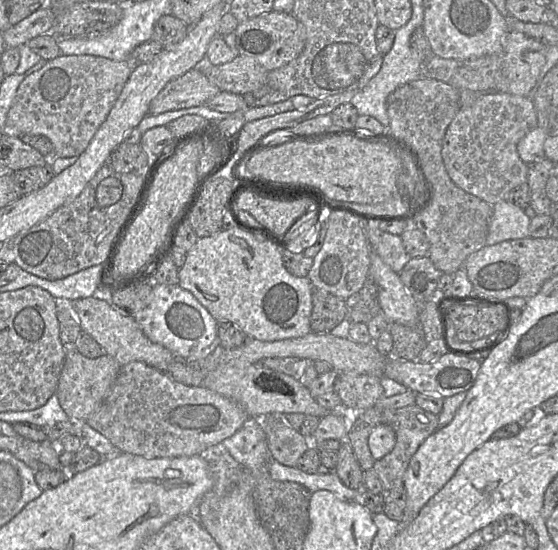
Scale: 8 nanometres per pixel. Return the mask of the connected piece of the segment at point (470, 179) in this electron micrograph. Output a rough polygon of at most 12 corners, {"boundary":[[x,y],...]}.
{"boundary":[[479,94],[446,130],[450,179],[490,205],[527,183],[531,98]]}

